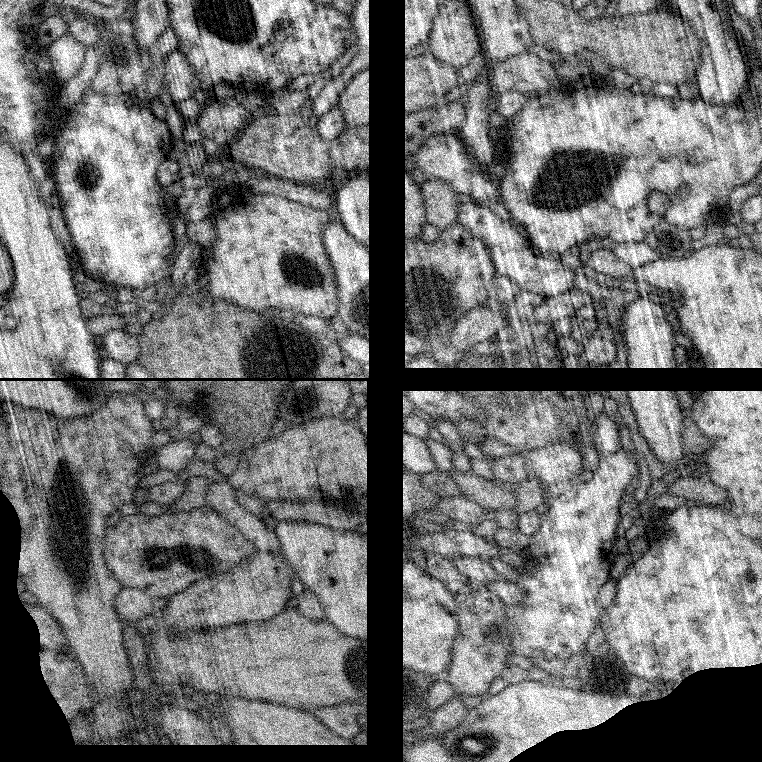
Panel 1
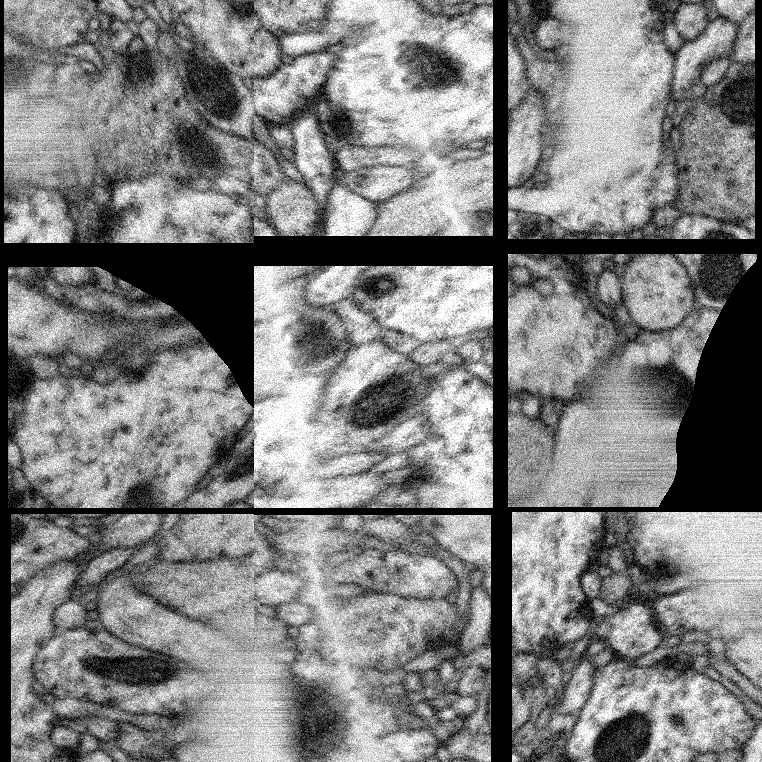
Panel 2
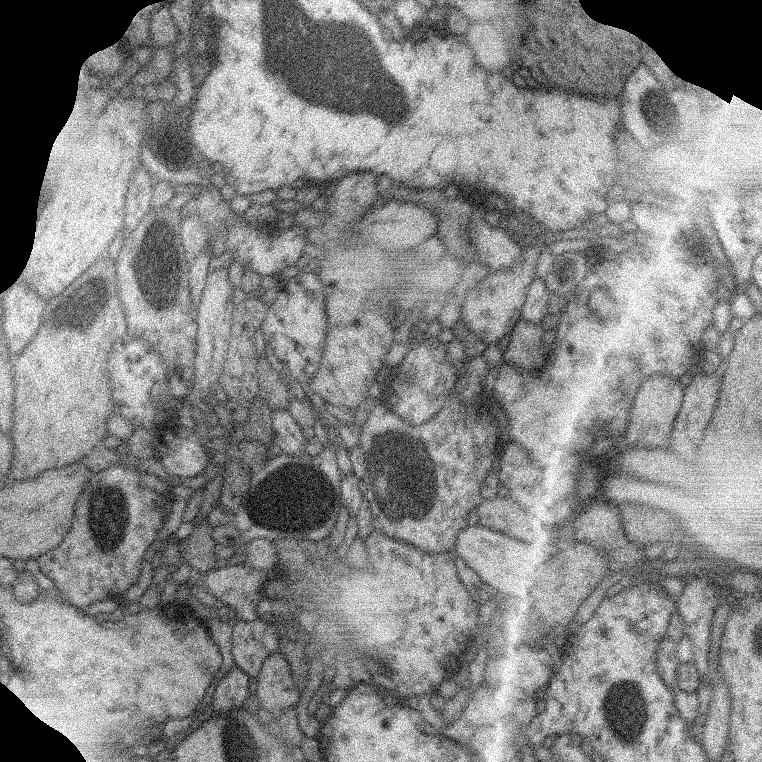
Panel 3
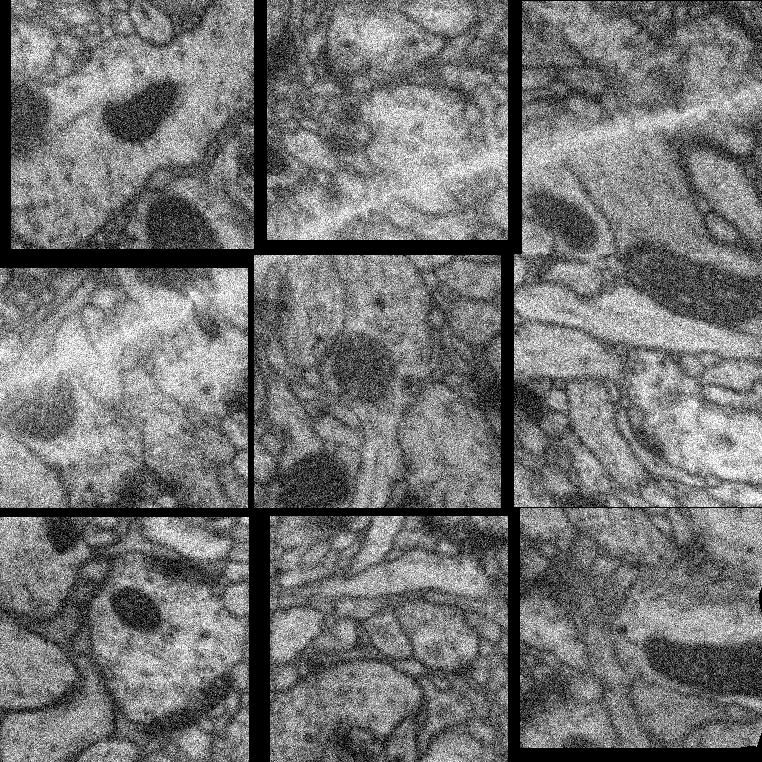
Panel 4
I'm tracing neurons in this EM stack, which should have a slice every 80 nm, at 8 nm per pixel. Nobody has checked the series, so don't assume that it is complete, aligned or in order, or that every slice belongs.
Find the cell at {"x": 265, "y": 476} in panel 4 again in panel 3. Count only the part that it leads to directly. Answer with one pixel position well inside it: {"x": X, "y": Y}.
{"x": 288, "y": 436}

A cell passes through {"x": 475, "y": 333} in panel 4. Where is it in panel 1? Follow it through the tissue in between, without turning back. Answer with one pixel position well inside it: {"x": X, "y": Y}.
{"x": 441, "y": 208}

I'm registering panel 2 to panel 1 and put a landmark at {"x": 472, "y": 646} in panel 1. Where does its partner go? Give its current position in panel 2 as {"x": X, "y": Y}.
{"x": 358, "y": 390}

